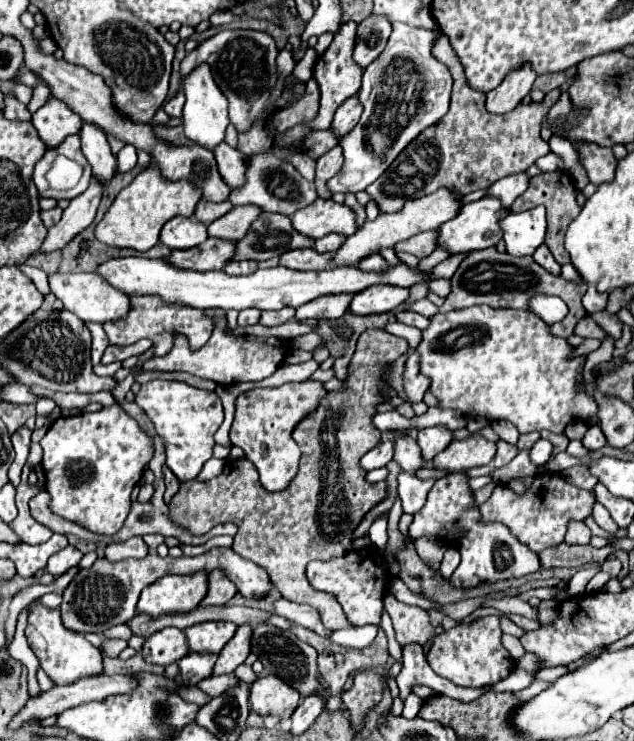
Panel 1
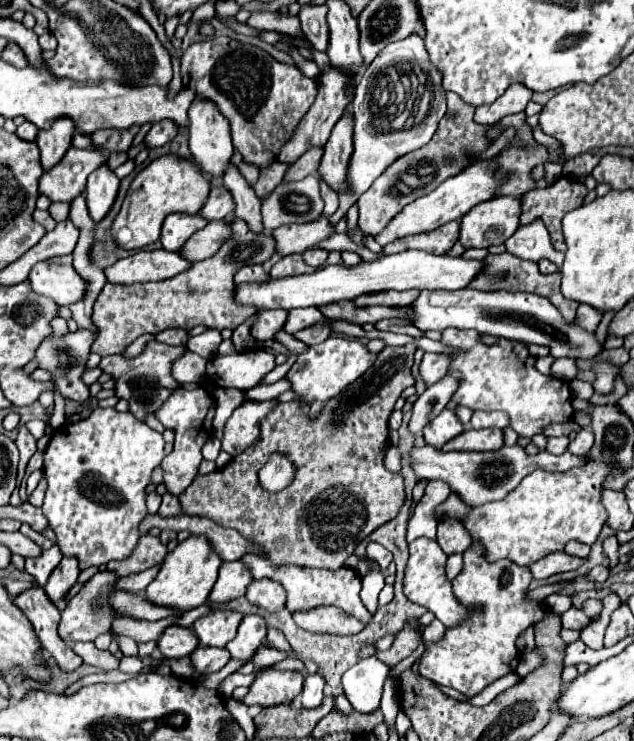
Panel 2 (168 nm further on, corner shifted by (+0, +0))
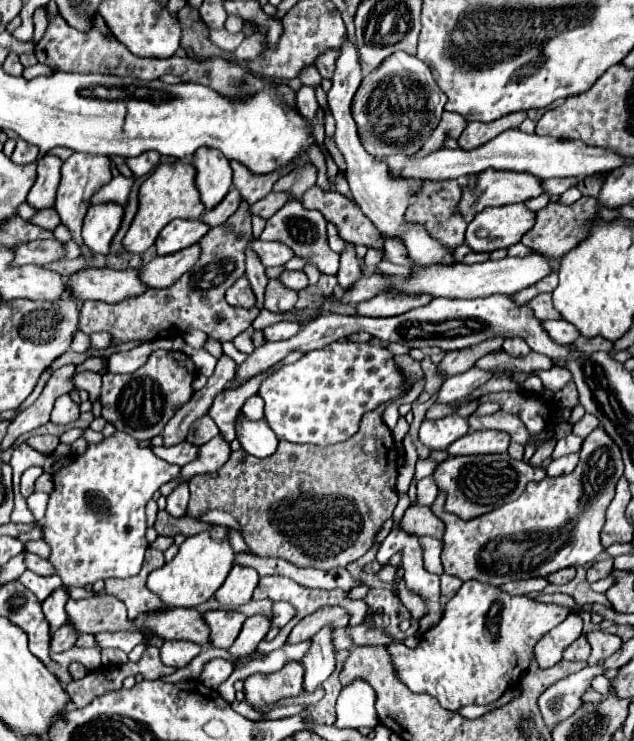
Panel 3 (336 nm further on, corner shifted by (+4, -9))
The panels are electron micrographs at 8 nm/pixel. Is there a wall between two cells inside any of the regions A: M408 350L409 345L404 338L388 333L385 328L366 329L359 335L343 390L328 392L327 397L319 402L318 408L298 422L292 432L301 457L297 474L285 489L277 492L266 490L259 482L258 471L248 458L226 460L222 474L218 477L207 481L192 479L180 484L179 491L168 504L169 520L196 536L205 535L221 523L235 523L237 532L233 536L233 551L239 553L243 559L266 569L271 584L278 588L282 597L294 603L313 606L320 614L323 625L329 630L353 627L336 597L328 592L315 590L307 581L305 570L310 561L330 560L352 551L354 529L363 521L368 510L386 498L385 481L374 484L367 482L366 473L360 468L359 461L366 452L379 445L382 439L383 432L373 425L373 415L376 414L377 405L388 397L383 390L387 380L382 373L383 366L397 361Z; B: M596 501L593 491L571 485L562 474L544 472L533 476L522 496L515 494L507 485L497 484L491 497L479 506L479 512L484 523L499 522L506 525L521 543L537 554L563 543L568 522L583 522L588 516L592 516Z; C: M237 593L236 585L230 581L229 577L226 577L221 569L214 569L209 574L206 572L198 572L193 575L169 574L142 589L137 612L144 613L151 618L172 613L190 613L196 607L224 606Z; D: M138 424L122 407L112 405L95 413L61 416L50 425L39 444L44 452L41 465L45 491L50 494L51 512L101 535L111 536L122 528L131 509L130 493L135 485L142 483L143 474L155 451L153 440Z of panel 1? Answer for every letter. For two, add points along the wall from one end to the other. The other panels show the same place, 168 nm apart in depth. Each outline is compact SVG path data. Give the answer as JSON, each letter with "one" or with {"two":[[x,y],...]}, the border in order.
{"A":"one","B":"one","C":{"two":[[208,574],[206,578],[207,588],[199,606]]},"D":"one"}

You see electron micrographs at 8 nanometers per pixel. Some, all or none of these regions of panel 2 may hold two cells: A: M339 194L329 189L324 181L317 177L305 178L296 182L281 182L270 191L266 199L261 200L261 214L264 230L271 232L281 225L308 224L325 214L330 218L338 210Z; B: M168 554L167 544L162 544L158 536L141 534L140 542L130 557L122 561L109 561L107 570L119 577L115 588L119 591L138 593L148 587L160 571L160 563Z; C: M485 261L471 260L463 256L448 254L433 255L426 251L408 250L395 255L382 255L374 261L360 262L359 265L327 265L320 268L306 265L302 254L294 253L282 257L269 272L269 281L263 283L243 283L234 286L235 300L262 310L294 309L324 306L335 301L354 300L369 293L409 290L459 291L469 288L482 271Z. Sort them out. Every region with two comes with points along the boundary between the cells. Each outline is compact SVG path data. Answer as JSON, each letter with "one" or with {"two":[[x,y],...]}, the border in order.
{"A":{"two":[[319,180],[319,191],[324,203],[323,213]]},"B":{"two":[[158,564],[138,572],[119,578]]},"C":{"two":[[316,270],[310,273],[269,278]]}}

